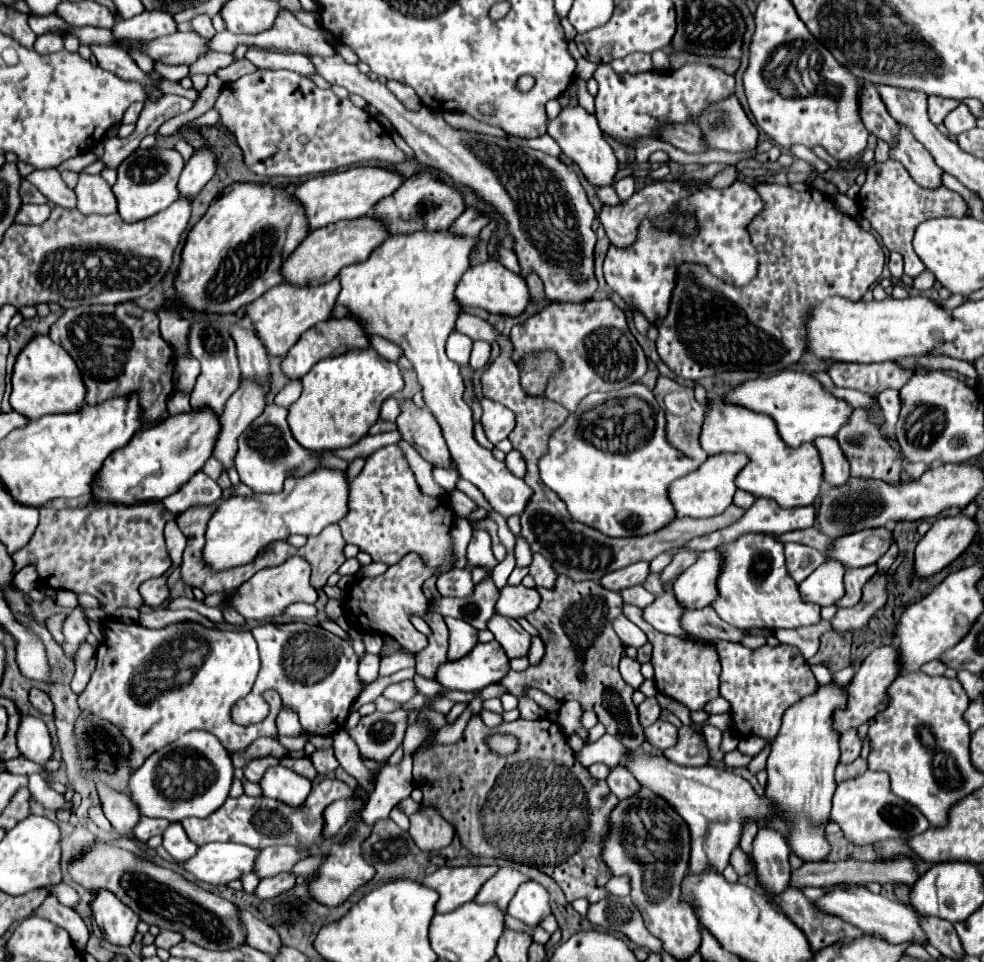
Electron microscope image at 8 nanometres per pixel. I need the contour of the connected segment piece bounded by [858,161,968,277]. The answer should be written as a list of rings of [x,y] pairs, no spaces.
[[[886,161],[886,163],[874,163],[872,167],[868,167],[866,171],[866,183],[862,185],[860,193],[858,193],[858,205],[862,211],[862,217],[868,219],[872,223],[872,227],[880,233],[884,245],[890,251],[898,251],[904,257],[904,273],[910,277],[918,277],[926,267],[924,263],[918,259],[918,255],[912,249],[912,237],[914,237],[914,229],[932,217],[964,217],[968,215],[968,205],[966,201],[946,189],[946,187],[938,187],[938,189],[922,189],[920,185],[916,185],[910,177],[910,173],[904,169],[904,165],[900,165],[900,161]]]

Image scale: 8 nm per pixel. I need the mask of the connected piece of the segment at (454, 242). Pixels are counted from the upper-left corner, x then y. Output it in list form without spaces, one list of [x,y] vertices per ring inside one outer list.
[[[448,229],[390,235],[366,261],[348,265],[340,271],[342,291],[332,317],[354,317],[370,335],[386,337],[404,349],[404,355],[412,361],[422,385],[426,407],[432,409],[442,427],[442,435],[458,465],[460,477],[474,483],[496,513],[510,517],[524,511],[532,489],[522,479],[514,477],[502,461],[496,461],[492,451],[484,449],[474,439],[472,411],[462,399],[464,383],[460,367],[448,359],[444,351],[460,311],[452,295],[460,275],[470,267],[470,253],[478,243],[480,235],[464,237],[454,235]]]

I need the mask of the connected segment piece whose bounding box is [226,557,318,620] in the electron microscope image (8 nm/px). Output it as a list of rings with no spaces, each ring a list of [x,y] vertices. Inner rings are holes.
[[[290,557],[288,561],[284,561],[284,565],[258,571],[252,579],[248,579],[230,595],[230,601],[226,605],[234,607],[246,619],[263,620],[266,617],[280,615],[280,611],[286,609],[290,603],[296,603],[296,601],[314,603],[318,595],[316,595],[316,589],[310,585],[310,573],[312,573],[312,567],[304,557]]]

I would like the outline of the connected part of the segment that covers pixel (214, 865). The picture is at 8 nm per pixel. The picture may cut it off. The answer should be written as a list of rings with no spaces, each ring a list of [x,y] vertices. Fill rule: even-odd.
[[[208,843],[198,849],[194,857],[180,863],[198,881],[208,885],[226,885],[240,875],[250,873],[258,851],[238,843]]]

